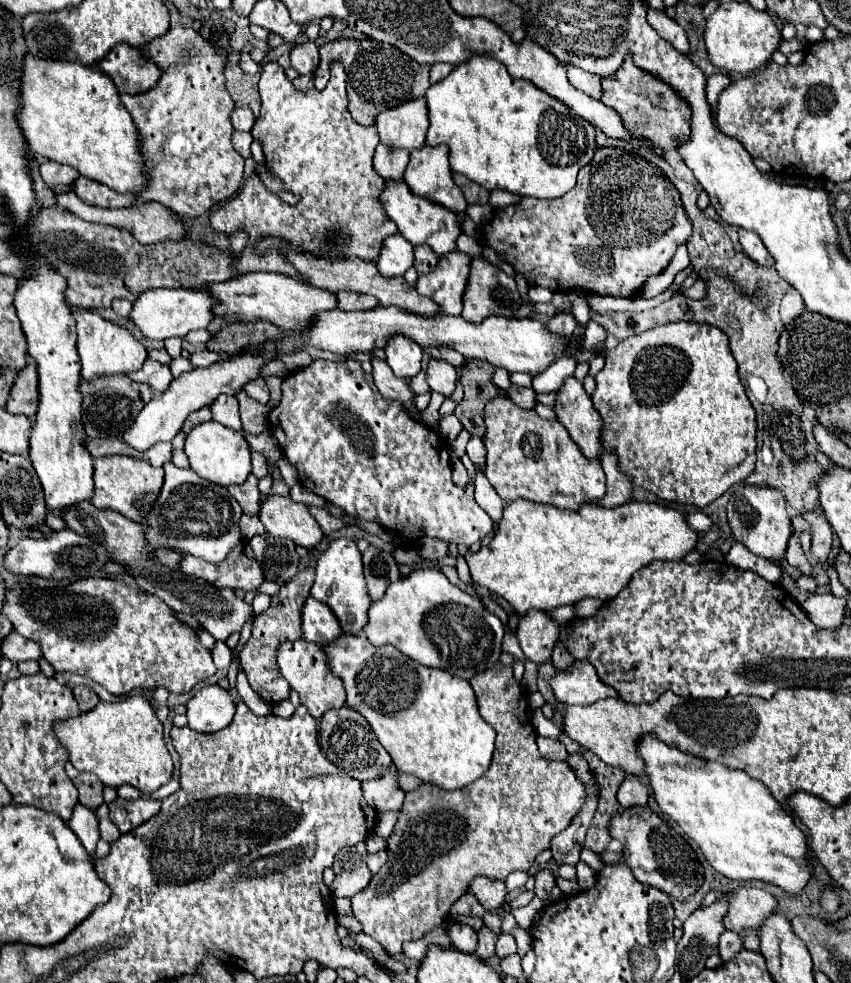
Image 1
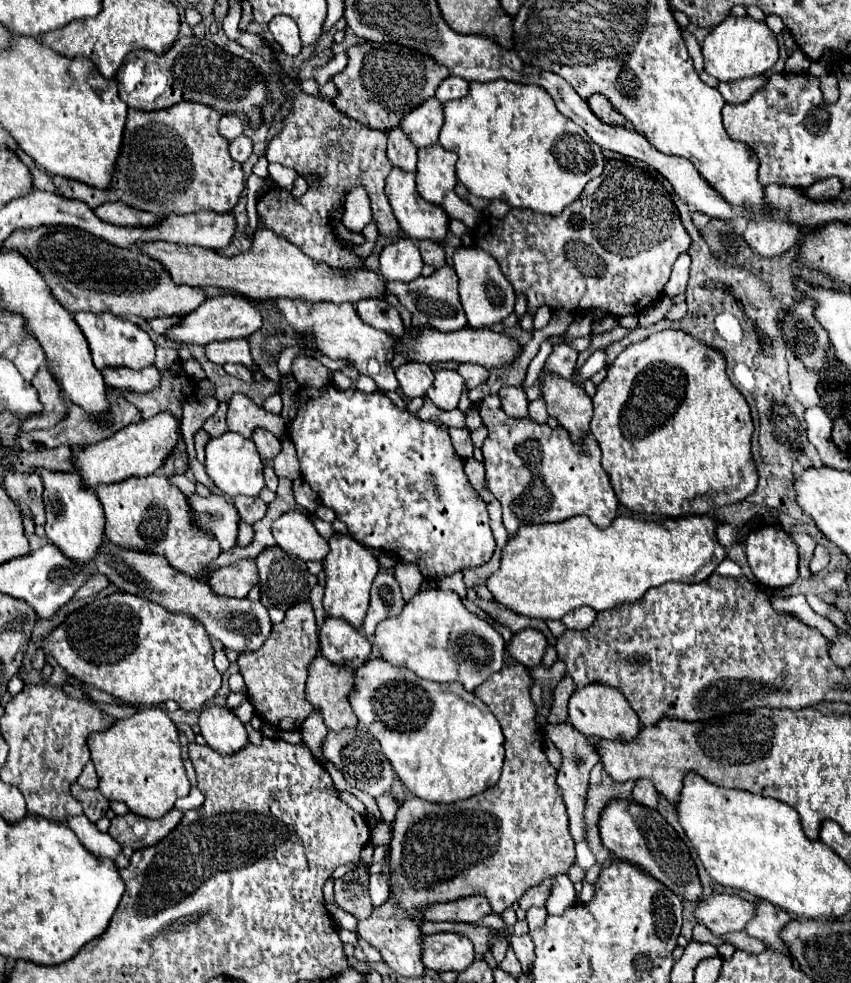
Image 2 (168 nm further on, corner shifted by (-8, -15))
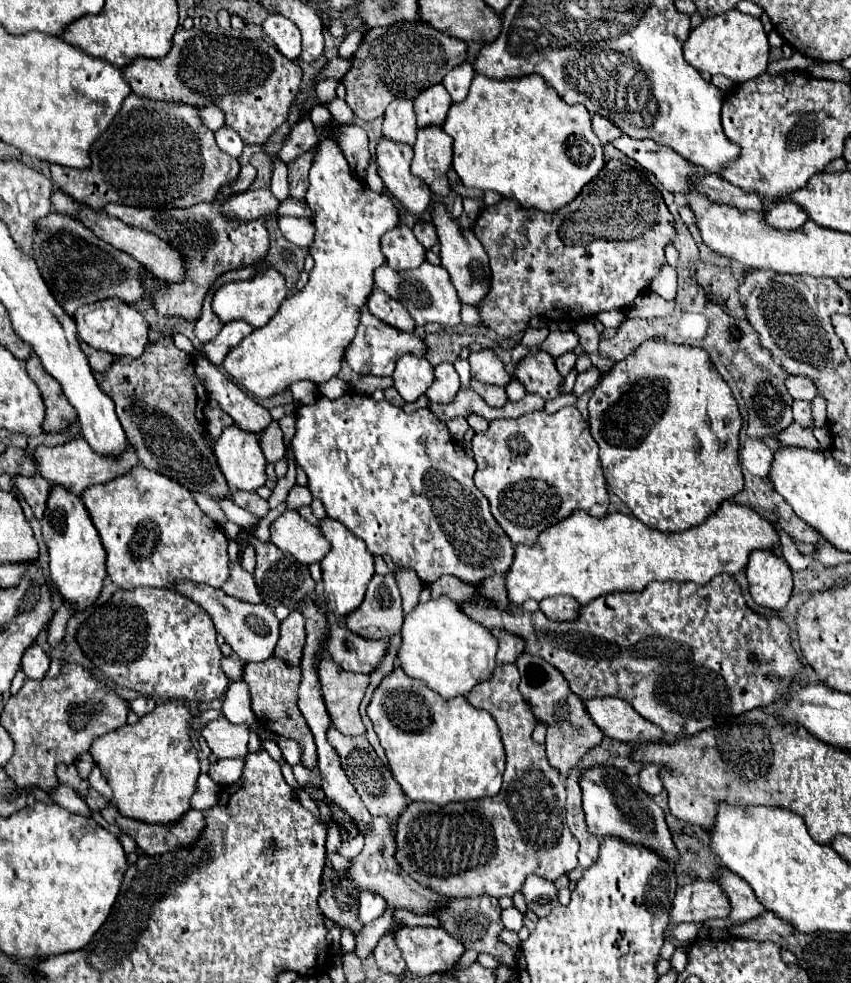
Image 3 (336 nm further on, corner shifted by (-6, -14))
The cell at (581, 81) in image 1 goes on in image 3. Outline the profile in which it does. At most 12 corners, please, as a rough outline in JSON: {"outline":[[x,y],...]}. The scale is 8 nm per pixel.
{"outline":[[602,115],[592,117],[594,133],[602,143],[622,135],[614,123]]}

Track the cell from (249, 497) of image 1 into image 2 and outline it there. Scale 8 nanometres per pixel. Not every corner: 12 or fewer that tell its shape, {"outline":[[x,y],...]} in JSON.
{"outline":[[236,496],[242,522],[262,520],[268,508],[258,496]]}

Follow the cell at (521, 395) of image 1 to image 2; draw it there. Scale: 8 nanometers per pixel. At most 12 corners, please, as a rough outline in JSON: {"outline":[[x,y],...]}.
{"outline":[[524,388],[498,390],[502,410],[512,418],[528,414]]}

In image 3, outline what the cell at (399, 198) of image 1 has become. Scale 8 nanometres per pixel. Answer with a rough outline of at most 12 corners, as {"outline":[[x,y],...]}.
{"outline":[[382,137],[378,175],[398,205],[420,219],[432,193],[410,173],[412,147]]}

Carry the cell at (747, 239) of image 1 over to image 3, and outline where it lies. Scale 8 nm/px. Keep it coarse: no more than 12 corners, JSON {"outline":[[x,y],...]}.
{"outline":[[794,203],[766,213],[770,229],[794,231],[806,223],[806,213]]}

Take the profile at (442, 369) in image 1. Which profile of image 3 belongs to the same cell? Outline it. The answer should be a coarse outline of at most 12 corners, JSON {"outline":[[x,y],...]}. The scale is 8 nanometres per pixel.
{"outline":[[454,365],[434,369],[426,391],[432,403],[450,403],[460,389]]}

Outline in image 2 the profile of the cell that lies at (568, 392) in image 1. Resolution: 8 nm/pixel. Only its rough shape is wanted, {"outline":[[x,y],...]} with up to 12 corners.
{"outline":[[544,372],[548,416],[572,438],[588,432],[592,398],[582,386]]}

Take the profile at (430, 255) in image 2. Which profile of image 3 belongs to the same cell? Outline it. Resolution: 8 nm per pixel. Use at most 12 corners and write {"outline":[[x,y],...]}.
{"outline":[[418,221],[414,231],[426,251],[438,241],[436,229],[426,221]]}

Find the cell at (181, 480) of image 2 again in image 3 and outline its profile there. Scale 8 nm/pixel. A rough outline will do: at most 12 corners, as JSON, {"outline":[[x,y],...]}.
{"outline":[[194,491],[194,501],[216,523],[226,521],[226,515],[212,497]]}

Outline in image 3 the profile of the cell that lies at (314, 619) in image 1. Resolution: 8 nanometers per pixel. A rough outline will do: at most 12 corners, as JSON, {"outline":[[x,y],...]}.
{"outline":[[332,623],[326,651],[344,671],[370,673],[386,641],[354,635]]}

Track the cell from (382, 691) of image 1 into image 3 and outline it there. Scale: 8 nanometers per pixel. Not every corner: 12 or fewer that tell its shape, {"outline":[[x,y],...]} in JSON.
{"outline":[[396,667],[366,713],[410,801],[494,797],[498,725]]}

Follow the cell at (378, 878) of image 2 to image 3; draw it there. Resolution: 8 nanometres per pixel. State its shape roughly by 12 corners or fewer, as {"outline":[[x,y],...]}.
{"outline":[[370,889],[360,893],[358,917],[364,925],[380,917],[386,901]]}

